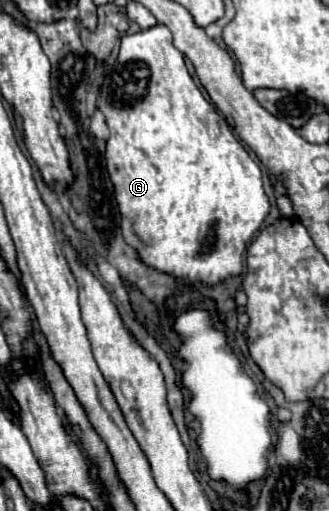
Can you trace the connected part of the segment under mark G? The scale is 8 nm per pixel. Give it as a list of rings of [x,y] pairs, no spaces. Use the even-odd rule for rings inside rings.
[[[156,25],[148,31],[140,31],[140,33],[122,37],[118,59],[116,59],[112,71],[106,75],[106,81],[104,81],[100,95],[98,95],[98,109],[104,113],[106,125],[110,127],[110,139],[106,145],[106,169],[108,169],[110,181],[114,185],[116,203],[118,203],[118,209],[122,215],[122,235],[124,235],[126,243],[136,249],[138,259],[146,267],[168,273],[168,275],[182,279],[186,283],[200,281],[204,285],[216,285],[228,277],[240,275],[242,273],[242,257],[246,251],[246,241],[250,241],[254,237],[254,233],[260,229],[262,221],[266,219],[266,215],[270,211],[268,197],[264,195],[264,189],[262,189],[262,173],[260,173],[260,167],[254,163],[254,159],[246,153],[246,149],[234,137],[226,119],[218,115],[218,111],[204,99],[204,95],[196,87],[194,79],[190,77],[190,73],[186,69],[184,55],[172,45],[172,33],[168,31],[168,27]]]

